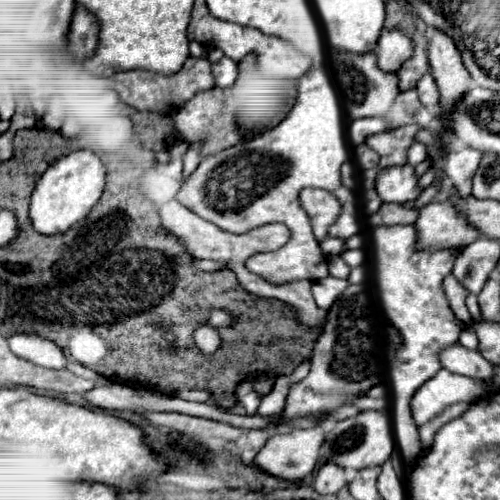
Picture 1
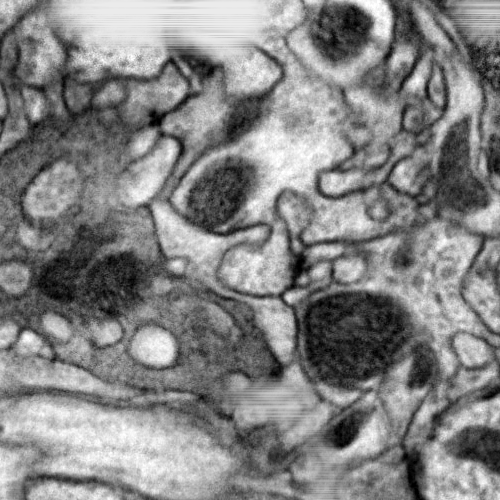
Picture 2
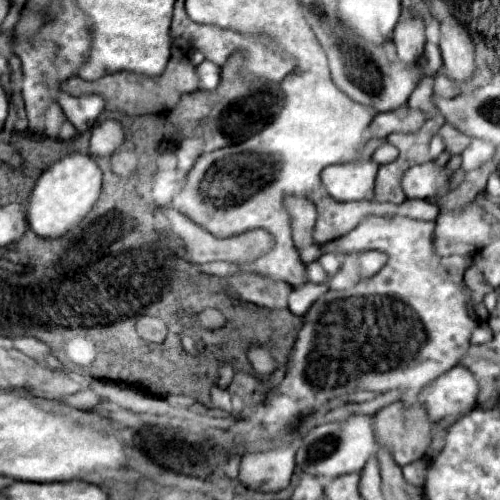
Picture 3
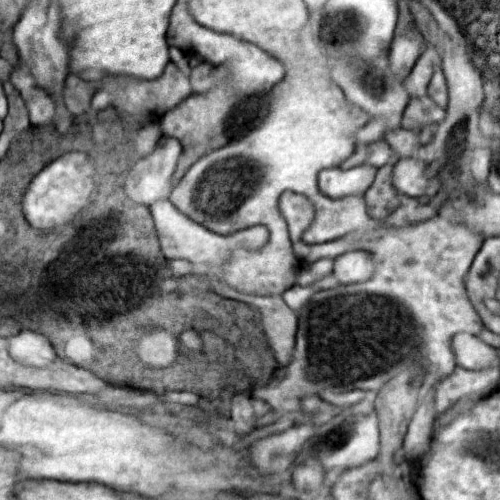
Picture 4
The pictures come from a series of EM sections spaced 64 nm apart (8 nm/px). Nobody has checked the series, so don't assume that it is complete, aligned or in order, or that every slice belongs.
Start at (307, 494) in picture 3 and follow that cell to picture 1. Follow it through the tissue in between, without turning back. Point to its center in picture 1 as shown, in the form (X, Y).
(331, 479)

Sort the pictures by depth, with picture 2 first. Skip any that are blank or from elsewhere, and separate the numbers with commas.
2, 4, 1, 3

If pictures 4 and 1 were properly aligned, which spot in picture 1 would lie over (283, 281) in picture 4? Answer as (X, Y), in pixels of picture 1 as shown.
(307, 275)

